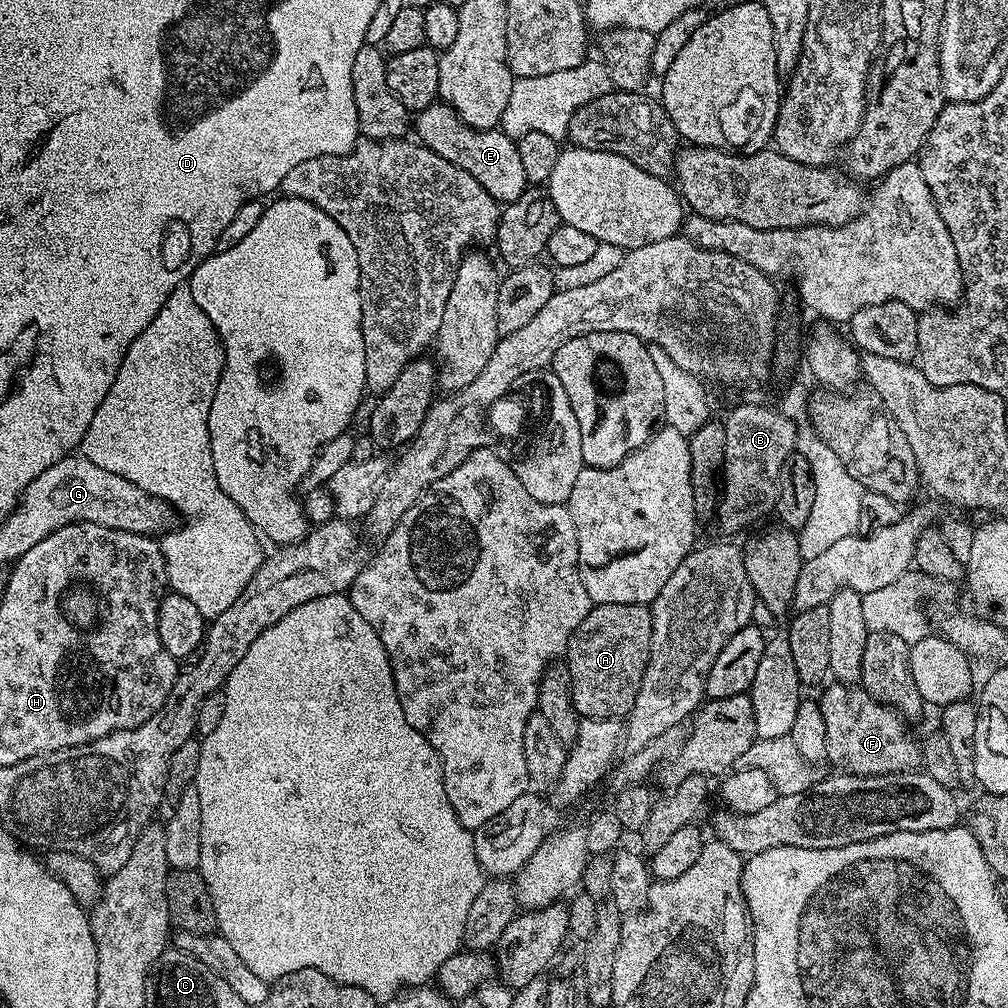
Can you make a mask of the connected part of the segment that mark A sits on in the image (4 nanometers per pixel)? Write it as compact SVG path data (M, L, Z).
M598 604L586 614L578 630L568 640L566 663L572 679L572 705L577 714L586 720L623 721L638 698L642 674L650 654L652 637L652 609L646 604Z

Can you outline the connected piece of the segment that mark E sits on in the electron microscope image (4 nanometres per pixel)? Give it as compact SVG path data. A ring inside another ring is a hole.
M446 103L431 104L414 120L415 135L446 162L466 170L501 205L512 204L529 187L522 158L516 149L516 140L501 130L471 128L454 109Z

